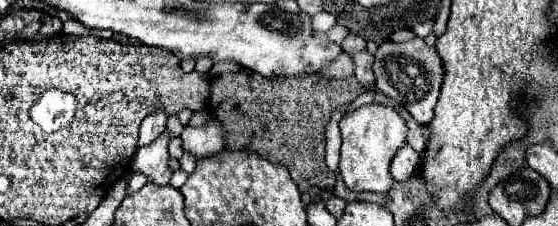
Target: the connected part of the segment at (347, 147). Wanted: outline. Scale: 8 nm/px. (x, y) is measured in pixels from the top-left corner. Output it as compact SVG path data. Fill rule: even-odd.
M368 104L360 106L354 112L348 112L340 120L342 132L342 148L338 170L344 178L344 184L352 192L382 192L388 194L392 190L394 178L390 174L390 162L398 148L406 144L406 122L388 106Z

